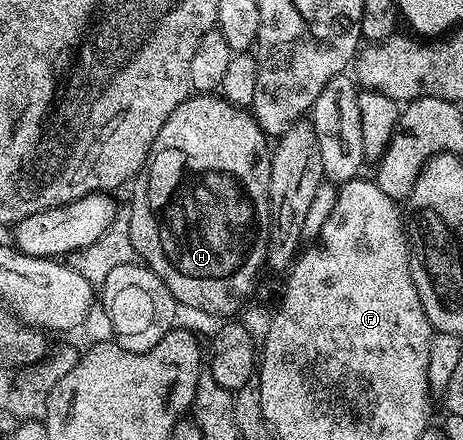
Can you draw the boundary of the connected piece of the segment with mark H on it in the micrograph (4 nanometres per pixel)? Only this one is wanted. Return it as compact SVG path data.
M193 93L189 95L170 117L166 117L166 125L158 133L158 137L152 142L152 148L144 161L144 168L131 180L132 208L126 212L128 220L128 232L130 241L134 245L137 256L142 260L143 266L148 267L170 289L170 293L176 299L181 308L193 307L204 315L228 315L224 317L236 317L244 307L244 302L252 295L256 287L256 274L260 266L265 266L268 258L268 236L270 234L270 204L268 202L268 186L270 185L270 150L269 136L256 123L245 108L235 107L230 100L216 93Z

